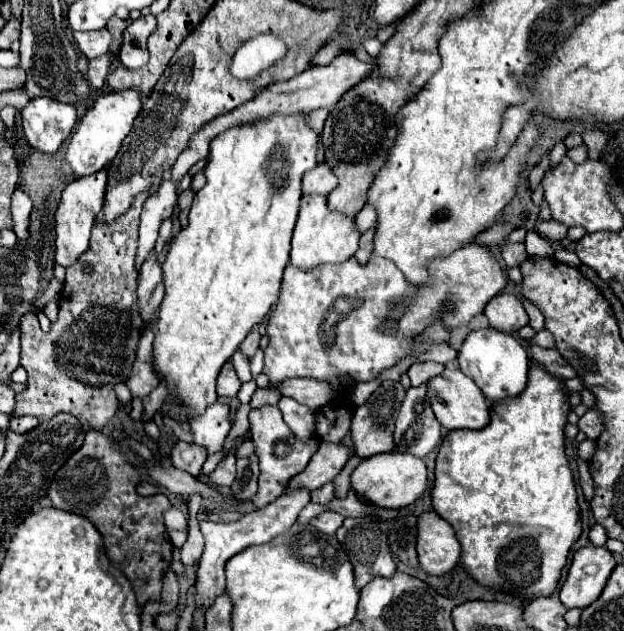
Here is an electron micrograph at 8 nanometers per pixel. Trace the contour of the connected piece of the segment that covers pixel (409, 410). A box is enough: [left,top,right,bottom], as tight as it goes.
[395,384,441,456]

